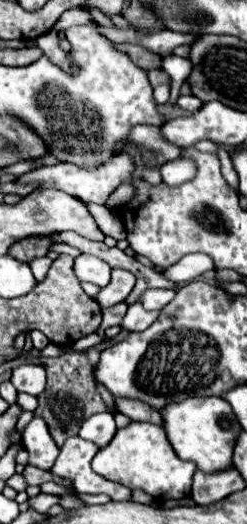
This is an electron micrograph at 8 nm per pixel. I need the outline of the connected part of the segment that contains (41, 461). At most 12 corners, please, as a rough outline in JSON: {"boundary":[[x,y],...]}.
{"boundary":[[41,417],[25,427],[21,441],[31,465],[49,469],[59,455]]}

